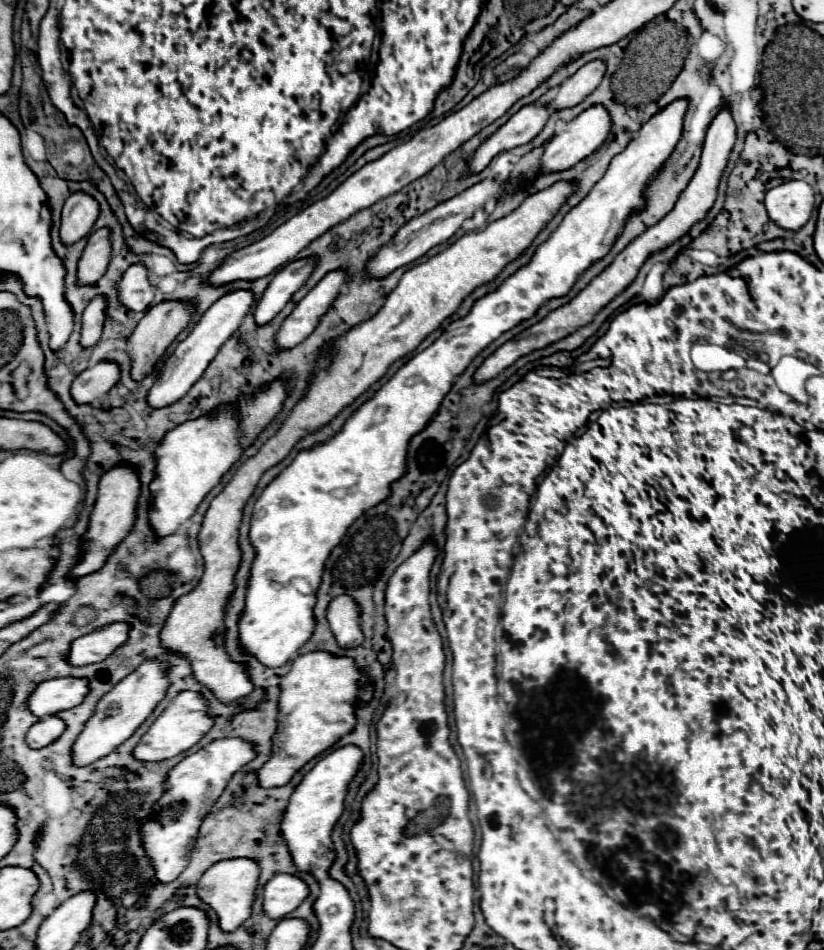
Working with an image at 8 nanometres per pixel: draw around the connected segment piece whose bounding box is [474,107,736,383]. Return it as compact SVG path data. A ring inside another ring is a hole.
M722 107L716 117L710 121L708 125L708 131L706 131L706 137L704 137L704 145L702 145L702 157L700 157L700 165L694 173L694 177L690 179L688 187L682 191L682 195L678 197L674 209L662 217L662 221L658 221L658 225L652 225L650 229L646 229L646 233L642 233L640 237L636 237L598 277L594 277L590 281L590 285L586 289L582 289L570 303L562 305L560 309L548 313L540 323L532 325L530 329L522 331L520 335L516 335L512 341L506 341L496 353L492 353L482 365L480 369L474 373L474 381L476 383L482 383L482 381L488 381L488 379L494 379L498 373L502 373L506 367L510 367L514 361L518 361L520 357L536 351L536 349L544 349L568 335L572 335L576 329L580 327L586 327L588 323L592 323L594 315L598 311L602 311L616 295L620 295L638 275L640 267L644 265L644 261L666 249L668 245L672 245L674 241L678 241L680 237L684 237L692 225L696 225L698 221L702 221L708 211L712 209L714 201L716 201L716 195L718 195L718 183L720 183L720 177L726 169L726 163L728 163L728 157L734 149L734 143L736 143L736 123L732 119L732 113L728 107Z

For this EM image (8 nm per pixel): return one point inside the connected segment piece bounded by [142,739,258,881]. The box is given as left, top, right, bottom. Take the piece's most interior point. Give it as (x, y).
(192, 787)

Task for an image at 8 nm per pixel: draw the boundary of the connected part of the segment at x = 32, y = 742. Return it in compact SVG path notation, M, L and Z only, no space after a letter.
M48 715L44 717L42 721L34 723L30 729L28 729L28 735L26 735L26 743L32 747L32 749L42 749L50 743L54 743L62 733L66 731L66 723L56 717L56 715Z

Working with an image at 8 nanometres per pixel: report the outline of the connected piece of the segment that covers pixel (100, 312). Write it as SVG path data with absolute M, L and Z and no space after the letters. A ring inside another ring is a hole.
M106 295L94 297L94 301L90 301L90 305L86 307L86 311L82 315L82 339L80 339L82 347L92 347L100 341L102 327L108 317L106 309L108 309Z

